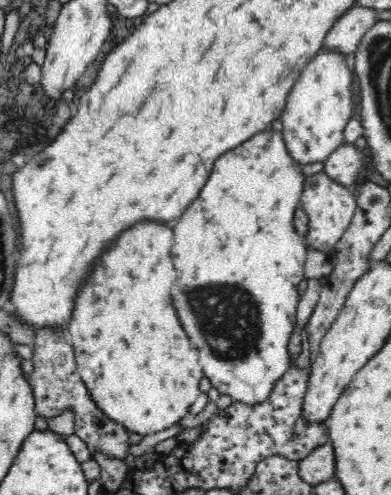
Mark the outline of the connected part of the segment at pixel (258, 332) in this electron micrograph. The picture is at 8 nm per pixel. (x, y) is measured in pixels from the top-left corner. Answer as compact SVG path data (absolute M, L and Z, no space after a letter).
M271 128L263 131L263 134L257 134L225 152L225 156L221 156L215 164L215 172L209 176L205 188L201 190L201 194L197 196L197 200L183 212L183 216L179 218L179 222L173 226L173 234L175 234L175 246L171 252L173 264L179 272L177 276L177 286L173 290L173 304L177 308L177 316L185 328L187 338L197 346L199 350L199 364L203 368L204 376L209 378L212 387L217 388L220 394L231 396L233 401L242 402L243 404L254 404L265 402L269 398L269 394L273 392L273 386L277 384L277 380L285 374L294 364L290 360L290 352L287 349L287 342L291 338L291 332L295 328L296 308L300 299L298 286L304 278L306 278L305 262L307 259L308 246L305 238L297 234L294 226L294 212L300 206L300 196L303 192L303 183L306 176L301 171L301 166L288 153L281 132L273 131Z

